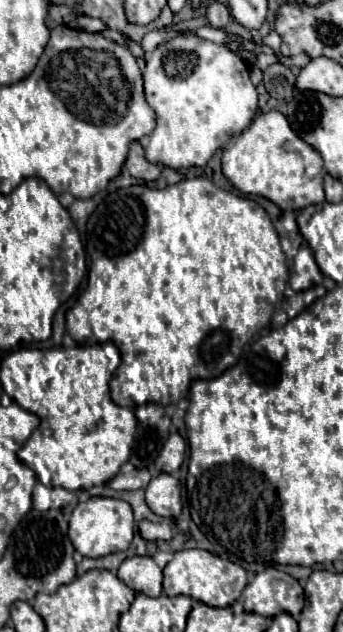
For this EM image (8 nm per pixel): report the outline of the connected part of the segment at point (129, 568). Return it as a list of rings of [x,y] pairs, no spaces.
[[[130,557],[118,569],[118,579],[130,589],[144,593],[148,597],[158,597],[162,593],[162,569],[152,557]]]

